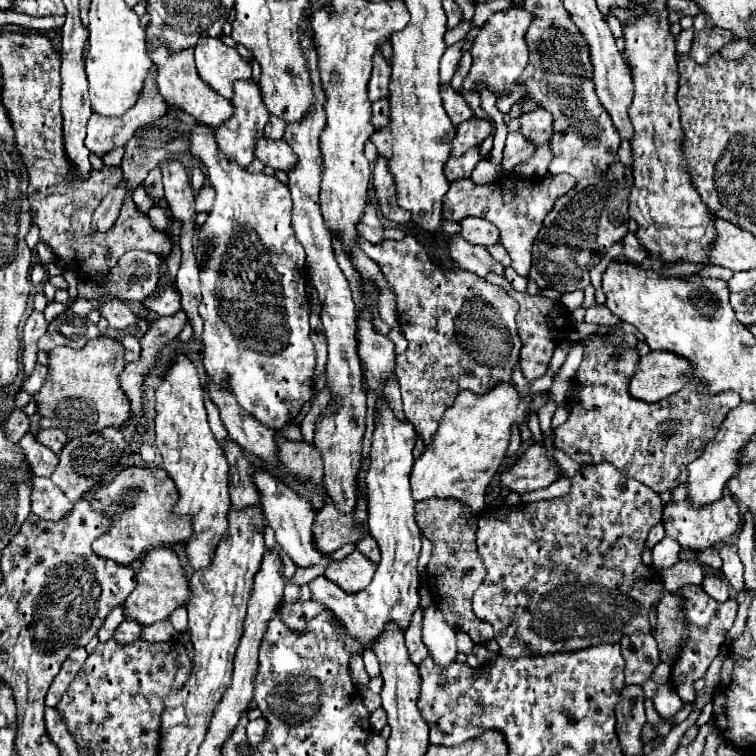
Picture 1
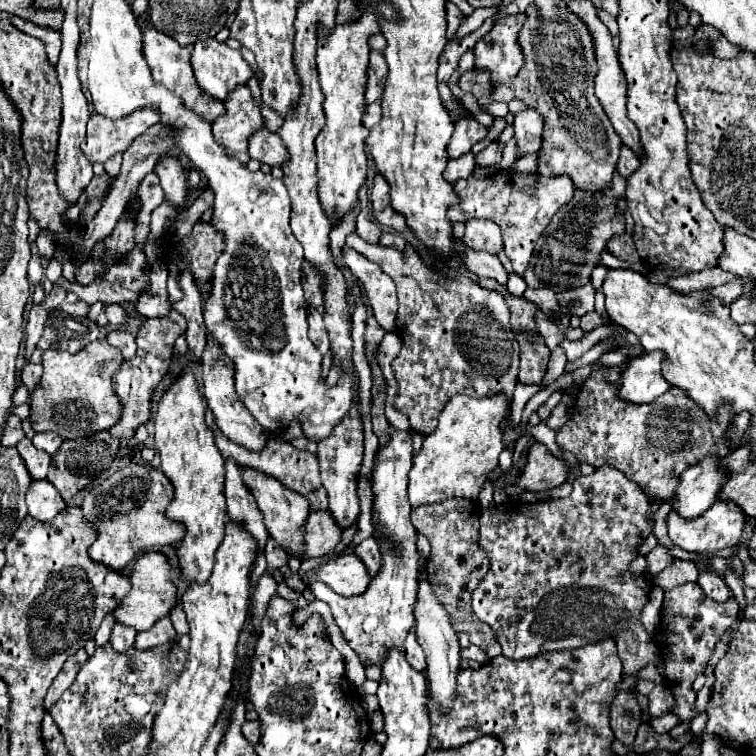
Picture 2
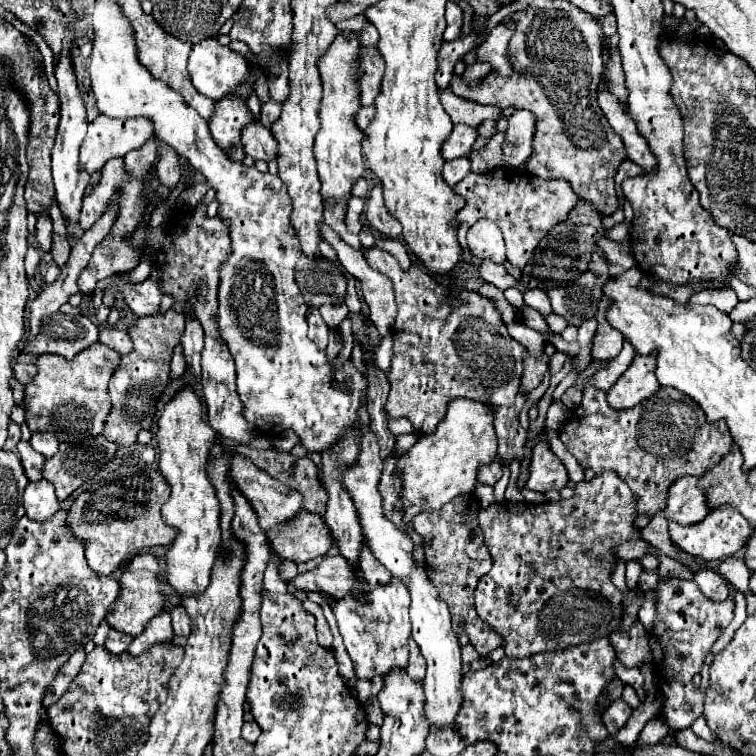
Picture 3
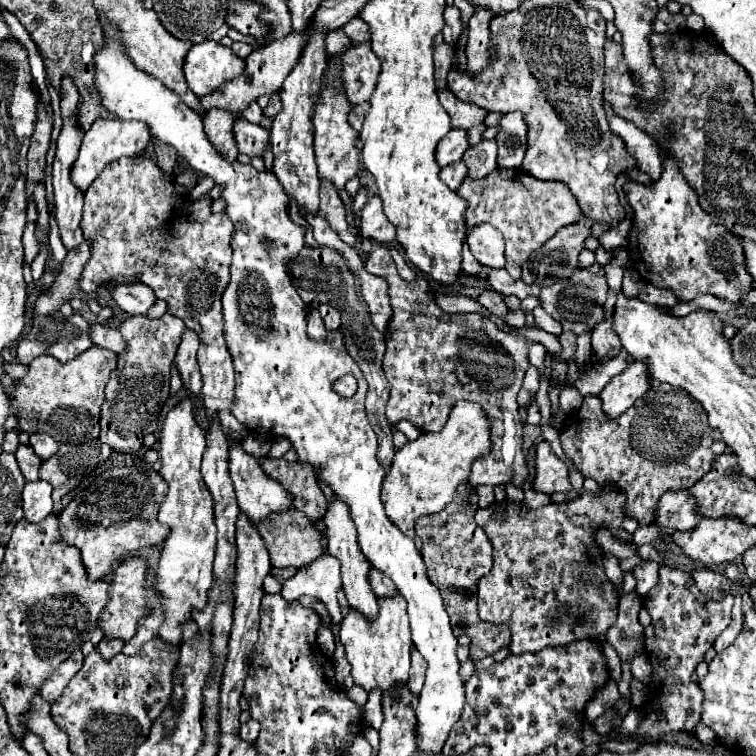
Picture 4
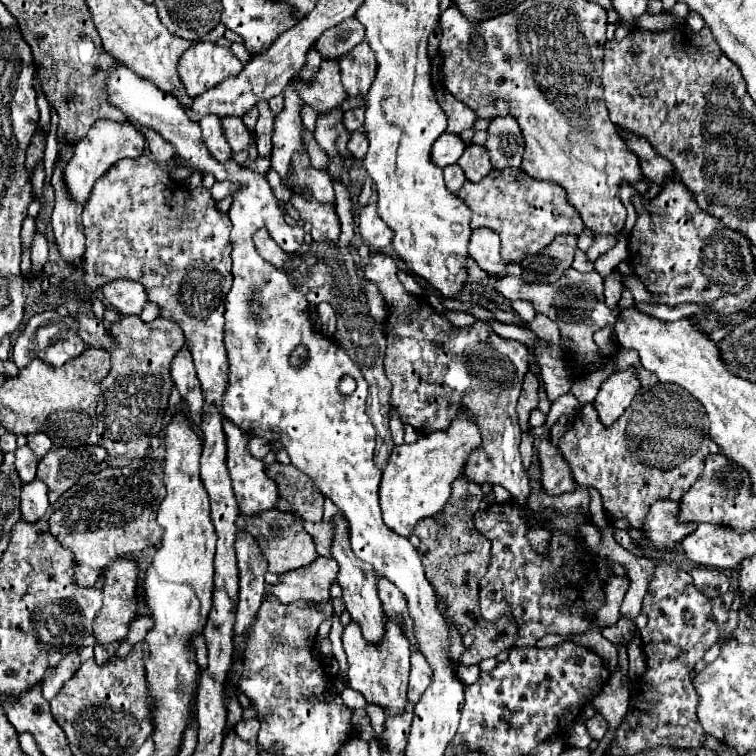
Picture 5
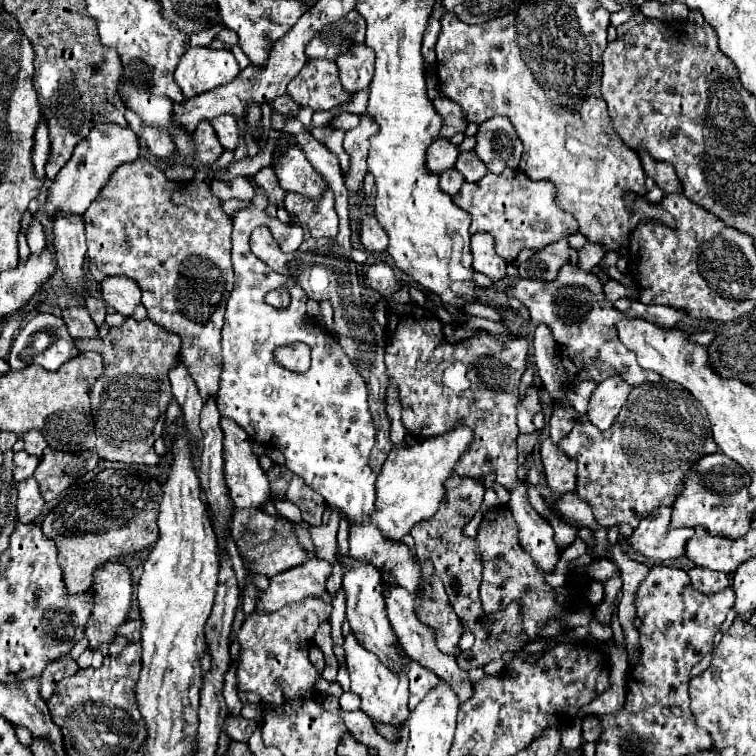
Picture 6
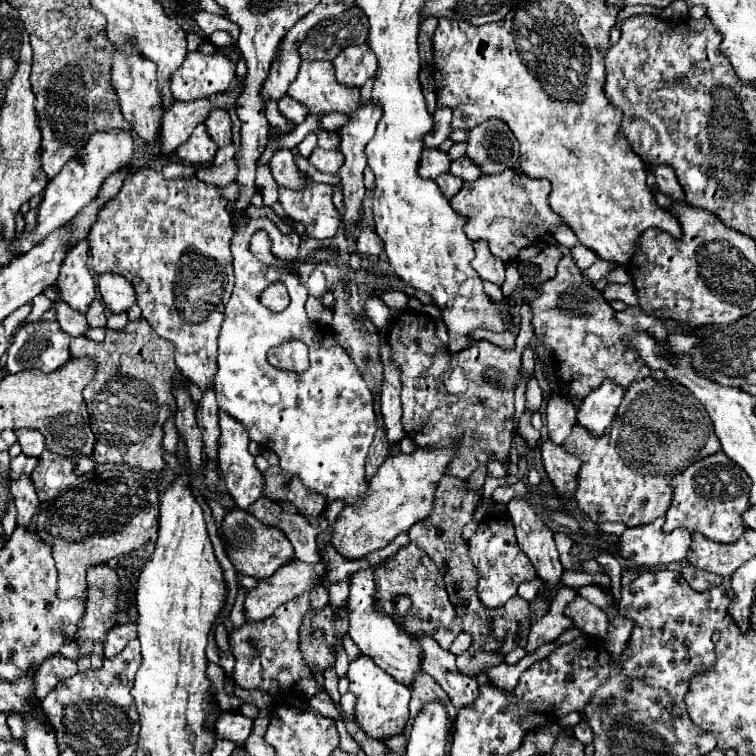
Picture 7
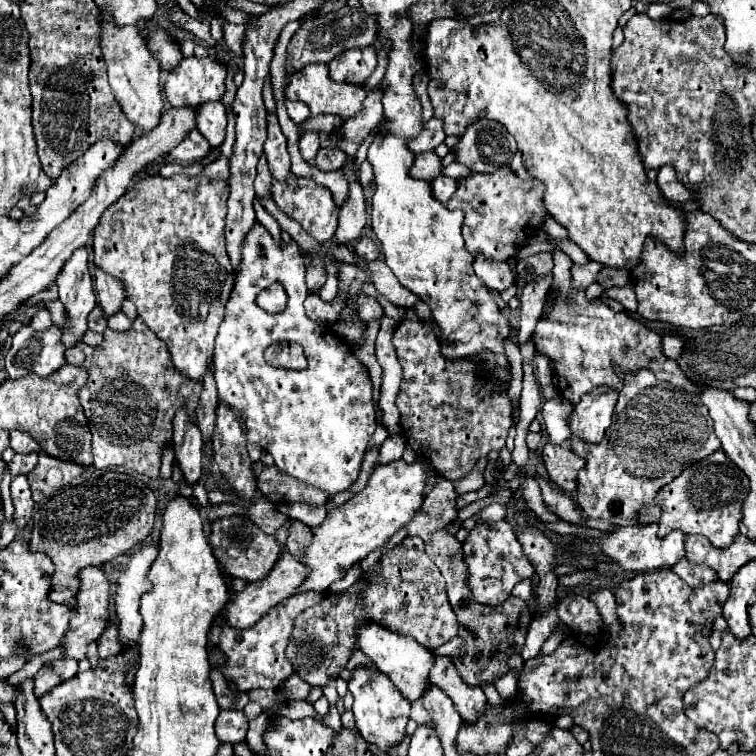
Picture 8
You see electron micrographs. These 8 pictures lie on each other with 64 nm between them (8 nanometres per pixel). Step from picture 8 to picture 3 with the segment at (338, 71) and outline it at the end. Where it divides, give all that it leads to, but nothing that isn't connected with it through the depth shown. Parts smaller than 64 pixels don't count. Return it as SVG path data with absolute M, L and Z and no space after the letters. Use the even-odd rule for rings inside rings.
M364 48L362 66L360 66L360 102L362 106L374 104L374 98L380 92L384 76L384 58L376 48Z

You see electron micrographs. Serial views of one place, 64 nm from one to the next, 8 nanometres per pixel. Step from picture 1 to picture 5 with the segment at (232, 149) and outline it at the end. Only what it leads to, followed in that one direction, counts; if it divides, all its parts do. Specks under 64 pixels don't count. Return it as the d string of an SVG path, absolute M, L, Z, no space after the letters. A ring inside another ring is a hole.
M208 114L200 120L200 126L202 126L202 138L204 138L208 150L212 152L212 156L216 156L216 160L220 160L220 162L232 160L232 148L224 136L222 118L216 114Z

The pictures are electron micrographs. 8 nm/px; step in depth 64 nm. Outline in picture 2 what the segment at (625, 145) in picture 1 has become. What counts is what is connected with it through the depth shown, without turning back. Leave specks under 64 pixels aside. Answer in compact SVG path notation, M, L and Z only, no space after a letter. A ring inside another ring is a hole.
M625 145L621 146L620 157L617 164L617 171L622 176L629 177L640 165L635 153Z

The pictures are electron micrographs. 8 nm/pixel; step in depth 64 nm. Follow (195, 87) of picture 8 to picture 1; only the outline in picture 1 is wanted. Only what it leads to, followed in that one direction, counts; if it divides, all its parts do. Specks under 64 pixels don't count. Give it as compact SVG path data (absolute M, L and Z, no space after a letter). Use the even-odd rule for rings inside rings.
M200 38L194 50L196 68L202 80L206 80L216 92L226 98L234 96L236 80L252 76L250 62L242 58L236 48L226 46L220 38Z

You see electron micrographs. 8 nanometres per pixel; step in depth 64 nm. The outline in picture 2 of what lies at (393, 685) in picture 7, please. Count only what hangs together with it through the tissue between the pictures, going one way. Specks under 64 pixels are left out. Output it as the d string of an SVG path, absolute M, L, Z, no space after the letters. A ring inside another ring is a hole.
M390 428L390 440L382 446L378 446L376 452L376 464L374 464L374 472L372 472L372 494L374 494L374 504L372 504L372 512L376 518L372 518L372 524L378 532L384 532L384 536L376 536L376 542L380 546L382 552L382 568L380 572L372 578L370 588L364 594L358 596L350 596L344 598L340 594L336 594L332 588L328 588L324 582L314 582L310 586L310 590L314 592L314 596L322 602L326 602L332 608L334 620L340 626L346 642L358 652L362 664L374 662L374 664L382 664L384 654L388 652L388 648L400 648L404 650L404 636L408 634L408 630L414 624L414 604L416 604L416 592L418 592L418 548L416 548L416 528L410 522L410 502L408 502L408 472L412 468L412 430L396 430Z

